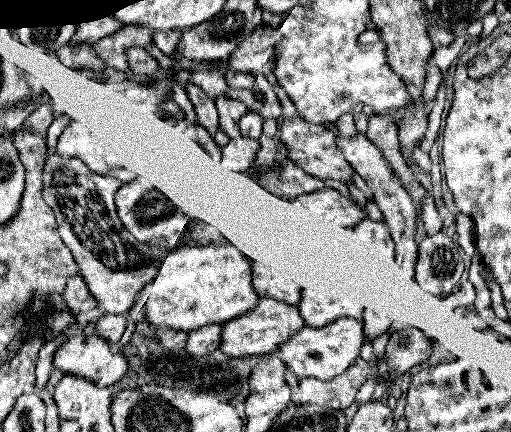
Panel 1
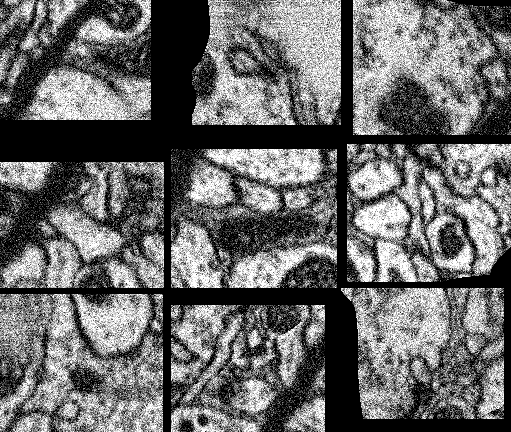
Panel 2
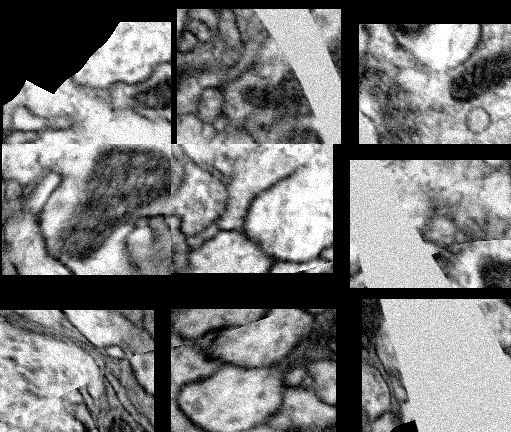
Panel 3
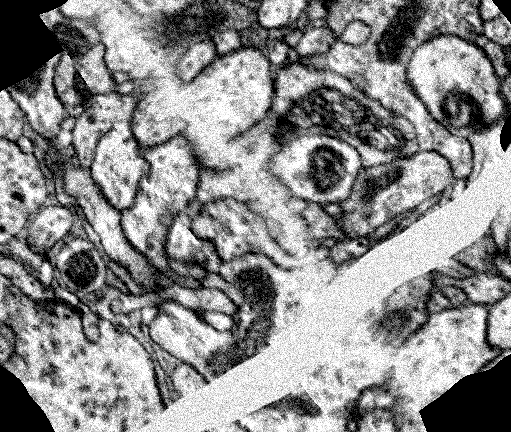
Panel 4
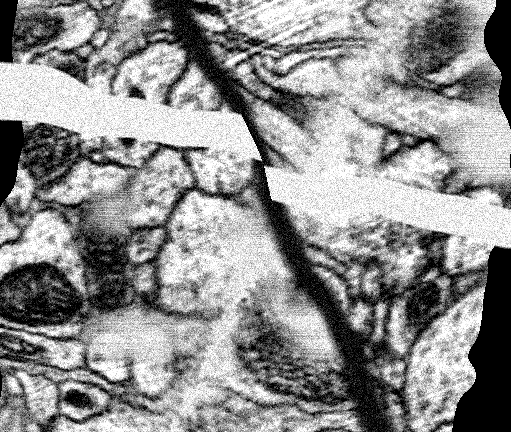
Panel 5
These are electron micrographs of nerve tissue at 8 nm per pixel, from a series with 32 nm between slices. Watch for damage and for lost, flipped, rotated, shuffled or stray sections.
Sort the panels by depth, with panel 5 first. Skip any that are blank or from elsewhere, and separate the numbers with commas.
5, 1, 2, 4, 3

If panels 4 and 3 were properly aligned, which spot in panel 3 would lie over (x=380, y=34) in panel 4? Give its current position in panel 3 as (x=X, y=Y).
(x=476, y=96)

